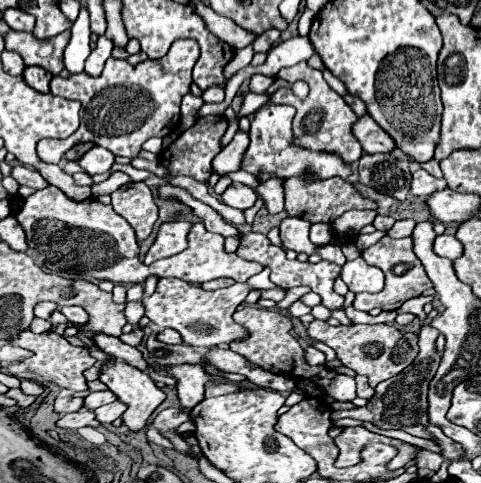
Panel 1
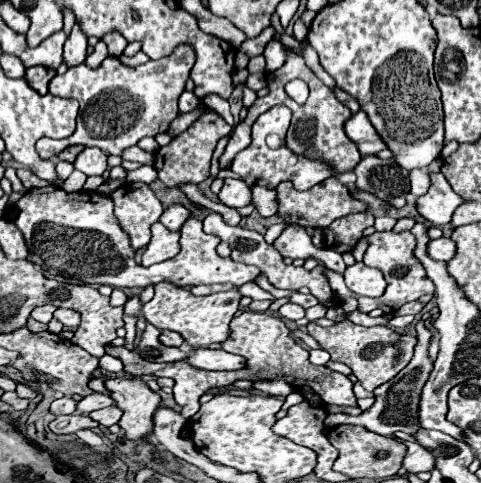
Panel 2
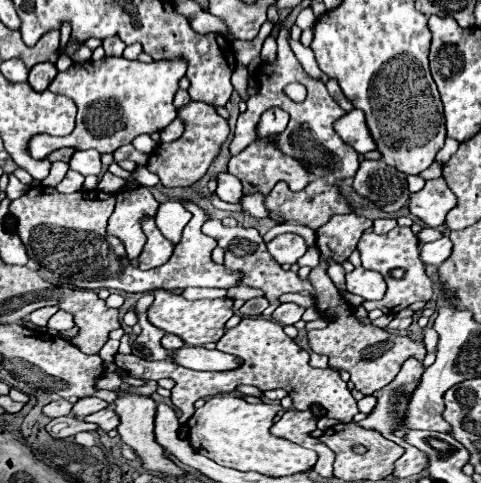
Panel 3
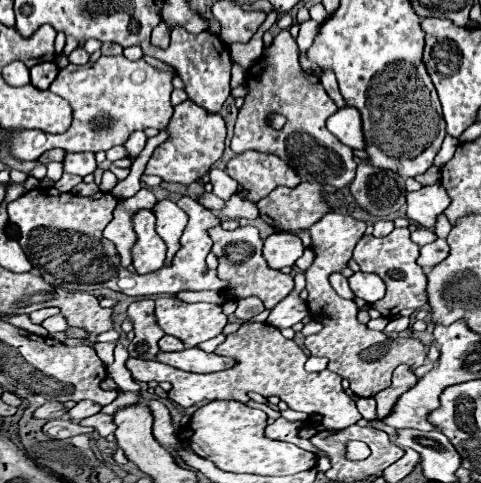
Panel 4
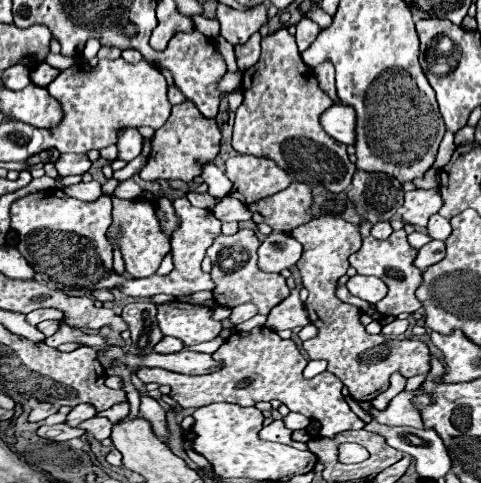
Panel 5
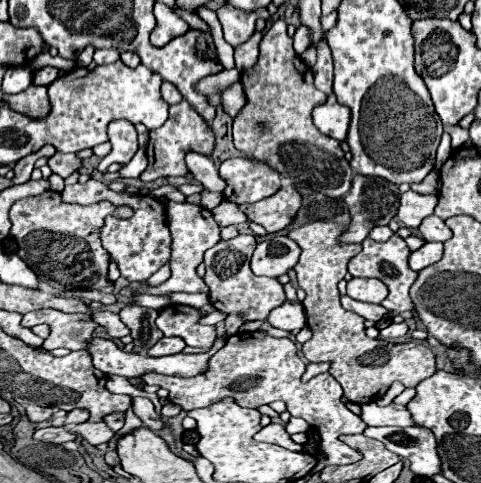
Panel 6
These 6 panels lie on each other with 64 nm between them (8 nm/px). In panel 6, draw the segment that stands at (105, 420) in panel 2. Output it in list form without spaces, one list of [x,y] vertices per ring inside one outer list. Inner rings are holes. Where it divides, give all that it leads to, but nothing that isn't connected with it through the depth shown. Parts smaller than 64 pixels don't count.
[[[104,420],[100,422],[82,422],[82,424],[76,424],[74,428],[70,428],[72,432],[76,432],[78,436],[82,436],[86,442],[94,444],[94,446],[100,446],[100,444],[106,444],[112,440],[114,432],[106,426]]]

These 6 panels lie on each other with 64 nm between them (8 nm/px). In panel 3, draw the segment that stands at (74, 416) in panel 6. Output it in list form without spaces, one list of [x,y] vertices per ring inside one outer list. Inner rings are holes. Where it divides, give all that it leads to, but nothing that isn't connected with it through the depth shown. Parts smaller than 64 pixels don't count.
[[[82,398],[82,400],[78,400],[78,402],[74,404],[72,414],[74,414],[76,418],[84,418],[84,416],[88,416],[88,414],[92,414],[92,412],[96,412],[96,410],[108,408],[108,406],[110,406],[110,404],[104,402],[104,400],[100,400],[100,398]]]

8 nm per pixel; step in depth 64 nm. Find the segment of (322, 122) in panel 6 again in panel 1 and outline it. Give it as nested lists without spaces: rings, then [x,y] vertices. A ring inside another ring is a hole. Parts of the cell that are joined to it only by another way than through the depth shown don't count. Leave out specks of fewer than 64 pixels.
[[[362,116],[356,122],[354,128],[354,136],[360,140],[364,152],[368,154],[376,154],[376,152],[392,152],[396,148],[396,142],[392,140],[392,136],[388,136],[374,120],[372,116]]]

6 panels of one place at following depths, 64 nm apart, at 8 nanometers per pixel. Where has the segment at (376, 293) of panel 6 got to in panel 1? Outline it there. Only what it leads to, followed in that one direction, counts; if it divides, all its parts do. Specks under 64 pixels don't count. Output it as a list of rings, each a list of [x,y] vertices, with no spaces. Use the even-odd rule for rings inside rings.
[[[364,258],[348,260],[342,268],[342,280],[346,286],[358,294],[358,292],[380,292],[384,288],[384,274],[380,268],[370,266]]]

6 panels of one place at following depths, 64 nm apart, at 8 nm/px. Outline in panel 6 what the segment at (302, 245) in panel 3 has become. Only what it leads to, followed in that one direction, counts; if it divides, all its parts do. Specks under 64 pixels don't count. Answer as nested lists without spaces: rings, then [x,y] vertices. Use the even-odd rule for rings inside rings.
[[[284,234],[266,236],[252,256],[252,272],[258,276],[282,276],[294,268],[300,256],[300,246]]]

